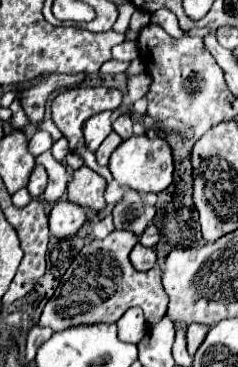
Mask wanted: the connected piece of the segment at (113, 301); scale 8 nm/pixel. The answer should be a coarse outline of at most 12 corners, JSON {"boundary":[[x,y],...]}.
{"boundary":[[138,236],[86,244],[44,306],[58,332],[112,324],[132,306],[166,316],[160,270],[138,272]]}

